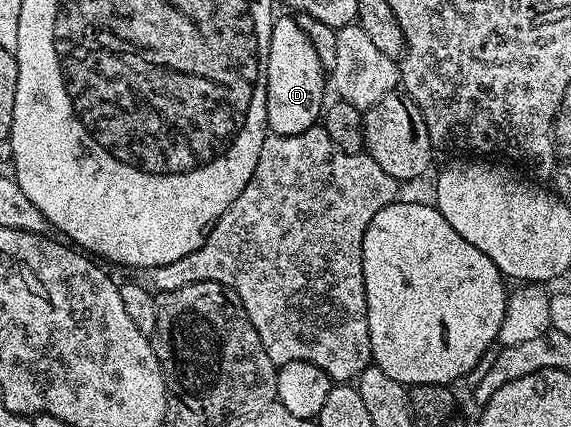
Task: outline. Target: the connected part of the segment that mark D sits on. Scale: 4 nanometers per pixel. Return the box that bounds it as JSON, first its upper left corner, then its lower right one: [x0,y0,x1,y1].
[266,17,328,135]

